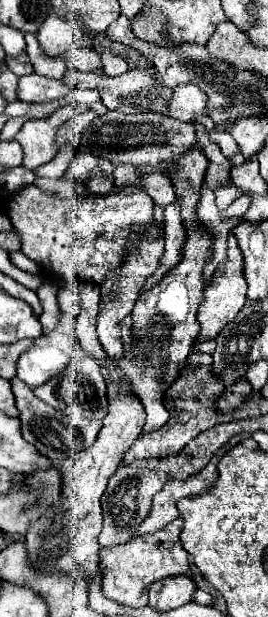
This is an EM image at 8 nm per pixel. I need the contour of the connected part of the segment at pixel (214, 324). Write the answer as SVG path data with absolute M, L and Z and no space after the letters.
M234 234L228 236L228 258L222 266L218 266L216 274L210 280L210 286L206 286L206 298L202 300L202 310L198 310L198 324L200 324L200 332L198 332L198 340L214 340L218 336L218 332L234 320L234 316L242 310L244 302L246 302L246 280L242 274L244 268L244 258L240 254L240 248L236 244Z

